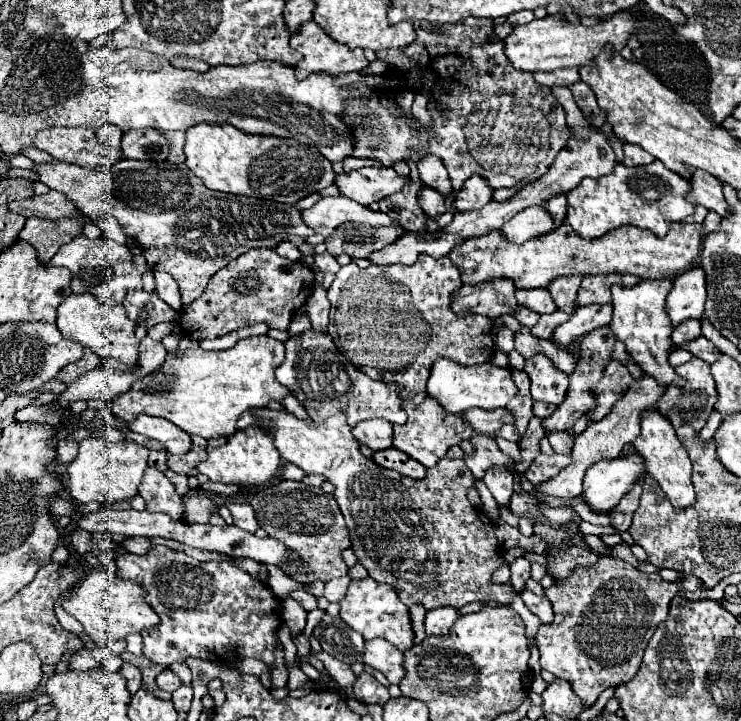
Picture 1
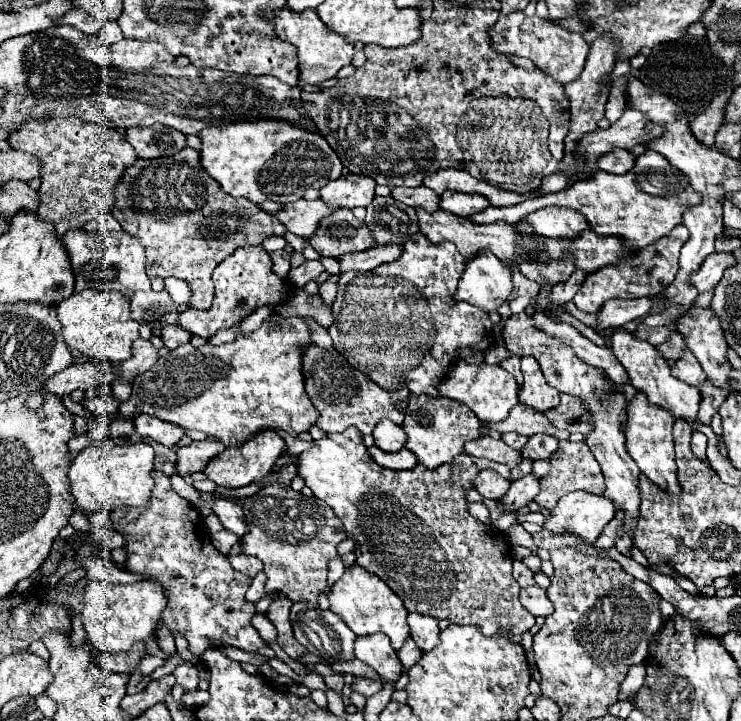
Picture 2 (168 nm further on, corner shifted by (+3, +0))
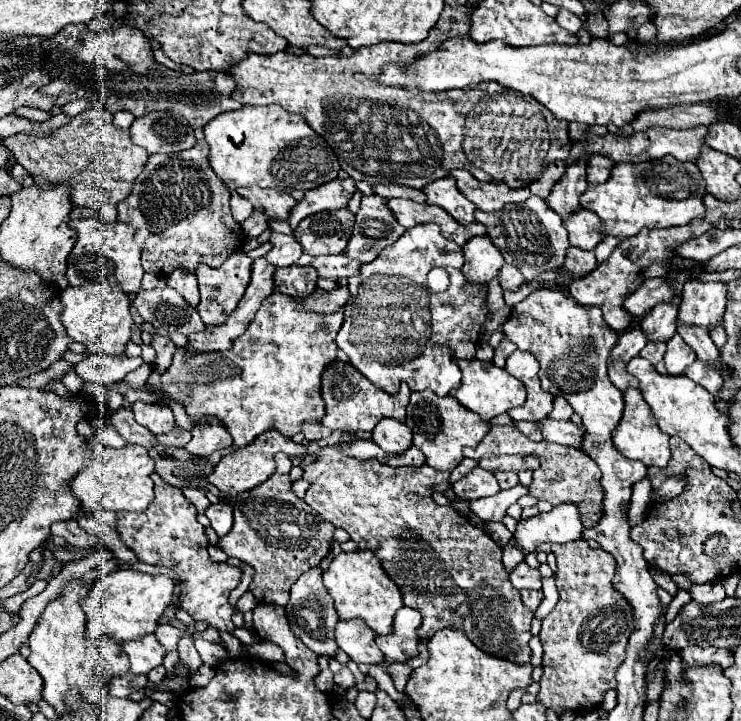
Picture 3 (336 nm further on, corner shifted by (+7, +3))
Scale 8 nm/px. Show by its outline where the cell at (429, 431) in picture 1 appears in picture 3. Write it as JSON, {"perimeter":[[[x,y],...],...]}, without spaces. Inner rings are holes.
{"perimeter":[[[432,390],[412,392],[406,412],[406,424],[412,428],[414,434],[412,444],[424,452],[426,464],[430,464],[436,470],[454,470],[464,458],[462,448],[476,446],[488,432],[488,424],[482,418],[478,418],[478,414],[466,410],[456,398],[440,398]]]}

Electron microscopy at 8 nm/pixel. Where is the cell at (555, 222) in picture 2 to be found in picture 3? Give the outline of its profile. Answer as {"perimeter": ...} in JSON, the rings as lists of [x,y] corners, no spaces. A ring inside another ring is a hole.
{"perimeter":[[[580,208],[572,214],[568,214],[566,218],[562,218],[562,222],[568,230],[568,238],[570,238],[572,246],[578,246],[584,250],[594,250],[596,244],[600,242],[602,220],[594,212]]]}

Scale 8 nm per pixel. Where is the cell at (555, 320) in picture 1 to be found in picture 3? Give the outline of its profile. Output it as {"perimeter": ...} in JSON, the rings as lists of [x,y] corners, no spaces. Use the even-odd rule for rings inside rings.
{"perimeter":[[[570,248],[566,252],[566,262],[560,270],[560,278],[558,278],[558,286],[568,286],[574,278],[580,278],[580,276],[586,276],[590,274],[590,270],[594,270],[596,266],[596,256],[594,252],[590,250],[582,250],[582,248]]]}

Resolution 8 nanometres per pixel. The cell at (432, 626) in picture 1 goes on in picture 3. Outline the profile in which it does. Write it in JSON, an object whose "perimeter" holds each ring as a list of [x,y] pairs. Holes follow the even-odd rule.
{"perimeter":[[[404,606],[404,608],[400,608],[396,612],[394,632],[388,634],[388,636],[376,636],[376,644],[384,652],[388,662],[402,662],[402,660],[406,660],[410,656],[418,656],[420,654],[420,644],[422,644],[422,638],[418,636],[418,628],[420,626],[422,626],[422,616],[420,616],[418,610]]]}

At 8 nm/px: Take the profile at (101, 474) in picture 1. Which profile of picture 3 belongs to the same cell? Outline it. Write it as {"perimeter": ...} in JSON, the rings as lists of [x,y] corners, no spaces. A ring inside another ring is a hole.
{"perimeter":[[[126,444],[124,448],[116,450],[110,446],[96,446],[90,456],[90,464],[82,468],[72,480],[70,490],[80,500],[84,510],[130,510],[130,512],[144,512],[154,498],[152,492],[152,478],[154,462],[148,456],[148,450],[138,444]]]}

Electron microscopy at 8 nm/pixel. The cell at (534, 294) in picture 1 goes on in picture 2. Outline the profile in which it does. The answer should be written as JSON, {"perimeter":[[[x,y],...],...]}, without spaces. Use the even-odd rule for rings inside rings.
{"perimeter":[[[514,269],[512,283],[514,283],[514,289],[512,289],[512,293],[510,293],[508,301],[516,299],[516,297],[520,297],[520,295],[536,297],[536,295],[540,293],[540,285],[538,285],[538,283],[534,283],[534,281],[530,281],[530,279],[526,279],[526,277],[524,277],[524,275],[522,275],[518,269]]]}

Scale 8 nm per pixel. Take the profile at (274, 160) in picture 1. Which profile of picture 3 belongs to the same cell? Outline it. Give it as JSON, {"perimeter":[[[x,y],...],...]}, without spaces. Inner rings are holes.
{"perimeter":[[[242,106],[236,112],[224,112],[216,116],[212,122],[204,126],[204,136],[210,146],[210,168],[216,172],[216,176],[228,186],[234,184],[234,188],[276,188],[282,192],[292,190],[310,190],[316,186],[322,186],[338,176],[340,164],[330,150],[330,146],[324,142],[322,136],[318,136],[304,118],[290,114],[282,110],[280,106]]]}

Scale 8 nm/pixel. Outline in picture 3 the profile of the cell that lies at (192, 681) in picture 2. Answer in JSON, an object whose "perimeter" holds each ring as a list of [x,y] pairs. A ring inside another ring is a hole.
{"perimeter":[[[186,634],[178,642],[178,654],[180,654],[180,664],[186,668],[188,676],[196,674],[198,668],[202,666],[202,660],[200,660],[200,654],[196,652],[196,648],[194,648],[194,642],[192,642],[192,636],[190,634]]]}

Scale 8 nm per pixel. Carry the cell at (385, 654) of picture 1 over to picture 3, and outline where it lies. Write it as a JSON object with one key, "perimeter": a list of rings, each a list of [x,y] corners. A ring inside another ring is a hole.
{"perimeter":[[[362,620],[338,622],[336,642],[340,650],[344,650],[358,664],[376,664],[386,660],[386,656],[376,646],[374,638],[376,638],[374,630],[370,630]]]}

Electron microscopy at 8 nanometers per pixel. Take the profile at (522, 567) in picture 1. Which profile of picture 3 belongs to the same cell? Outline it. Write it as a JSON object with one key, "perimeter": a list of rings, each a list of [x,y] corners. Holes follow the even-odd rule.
{"perimeter":[[[520,562],[512,572],[510,572],[510,582],[514,588],[522,590],[522,588],[540,588],[542,586],[542,578],[540,572],[530,568],[526,562]]]}

